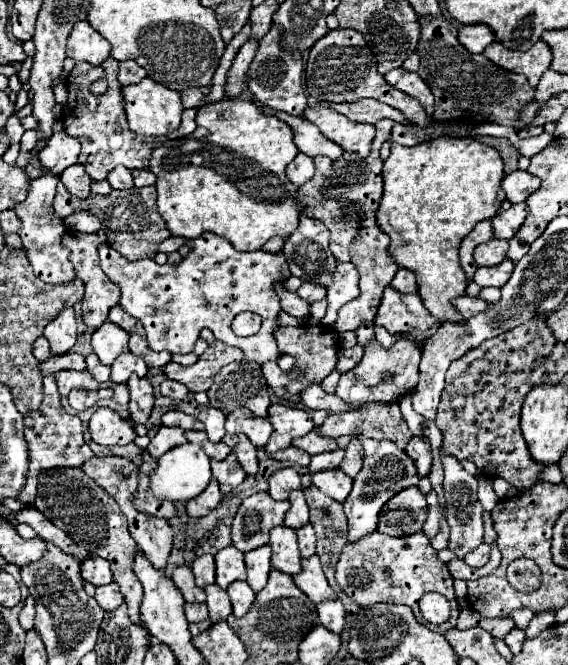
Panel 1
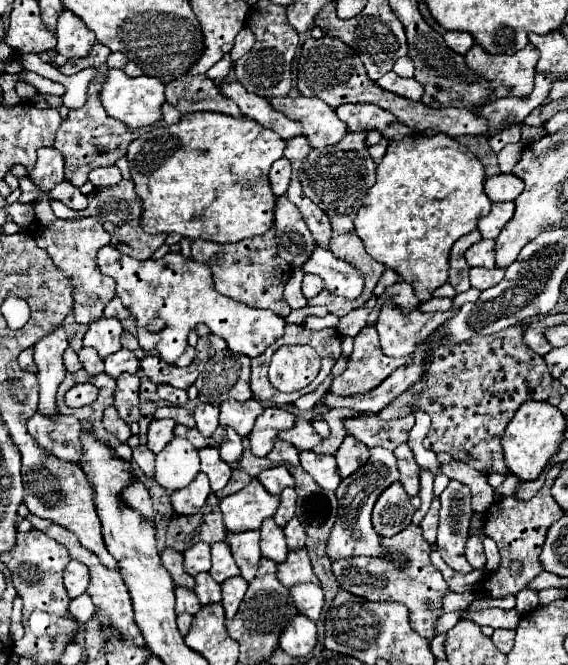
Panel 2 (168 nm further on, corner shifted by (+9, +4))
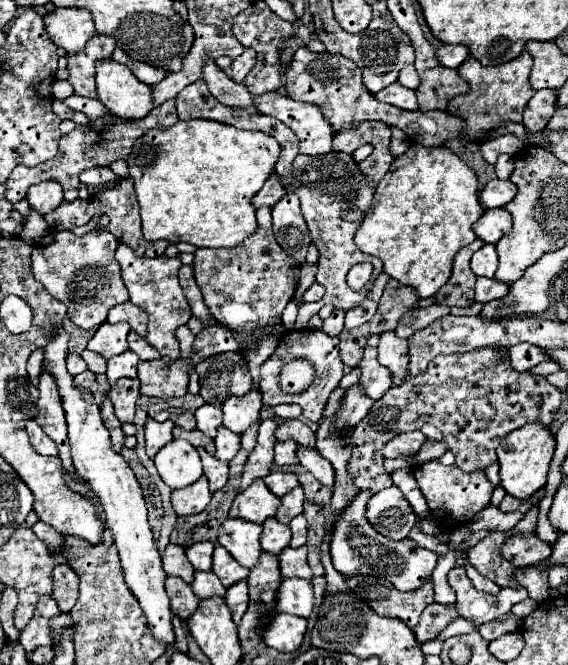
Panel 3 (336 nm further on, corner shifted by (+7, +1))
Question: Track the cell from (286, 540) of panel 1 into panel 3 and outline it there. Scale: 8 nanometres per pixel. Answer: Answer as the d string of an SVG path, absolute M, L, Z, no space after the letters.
M269 517L263 523L263 533L261 533L261 549L273 555L279 555L285 547L289 547L291 541L291 531L287 525L281 525L275 517Z

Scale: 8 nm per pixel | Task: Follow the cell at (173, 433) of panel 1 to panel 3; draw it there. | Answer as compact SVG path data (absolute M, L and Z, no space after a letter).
M155 419L147 421L145 425L145 443L147 443L147 455L153 459L157 455L157 451L167 445L169 441L173 441L173 421L165 421L165 423L159 423Z

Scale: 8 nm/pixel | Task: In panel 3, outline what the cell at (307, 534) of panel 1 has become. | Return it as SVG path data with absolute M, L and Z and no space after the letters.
M297 515L295 519L291 519L289 527L291 527L291 533L293 533L291 547L305 545L305 541L307 541L307 521L305 521L305 517L303 515Z

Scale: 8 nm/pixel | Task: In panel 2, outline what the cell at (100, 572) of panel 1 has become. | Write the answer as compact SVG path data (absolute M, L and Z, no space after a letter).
M71 560L65 570L63 570L63 580L65 580L65 590L67 596L73 600L77 596L81 596L87 590L89 584L89 574L87 574L87 566Z

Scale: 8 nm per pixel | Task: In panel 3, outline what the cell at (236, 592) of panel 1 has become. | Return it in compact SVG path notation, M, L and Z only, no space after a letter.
M239 581L235 585L231 585L227 589L227 595L225 595L225 601L227 601L227 607L231 609L233 613L233 621L239 625L241 623L241 617L247 609L247 601L249 601L249 595L247 595L247 581Z

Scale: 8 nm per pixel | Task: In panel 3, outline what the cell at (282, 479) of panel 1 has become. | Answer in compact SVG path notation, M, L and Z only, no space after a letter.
M269 473L263 481L269 487L269 491L275 493L277 497L283 497L285 493L289 493L299 485L295 473Z

